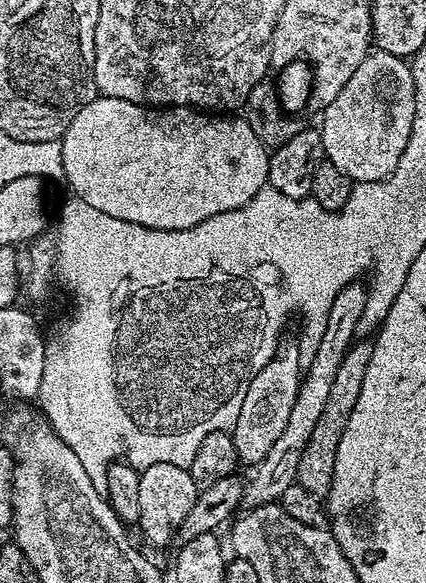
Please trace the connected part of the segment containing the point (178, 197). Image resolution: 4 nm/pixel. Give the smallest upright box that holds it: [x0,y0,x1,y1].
[61,95,269,230]

